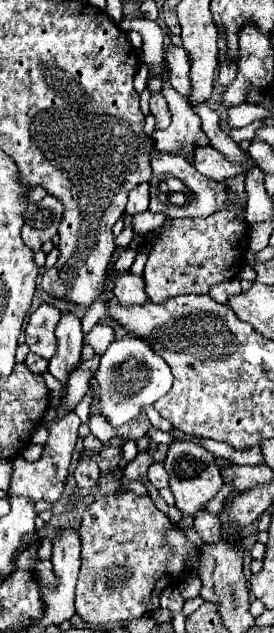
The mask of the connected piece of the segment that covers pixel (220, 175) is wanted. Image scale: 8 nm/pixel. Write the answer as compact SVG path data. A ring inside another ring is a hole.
M211 145L195 149L195 169L201 175L205 175L205 177L209 177L213 181L223 181L223 179L233 177L237 173L245 173L251 167L257 167L255 161L231 163L223 153L219 153L217 149L213 149Z

